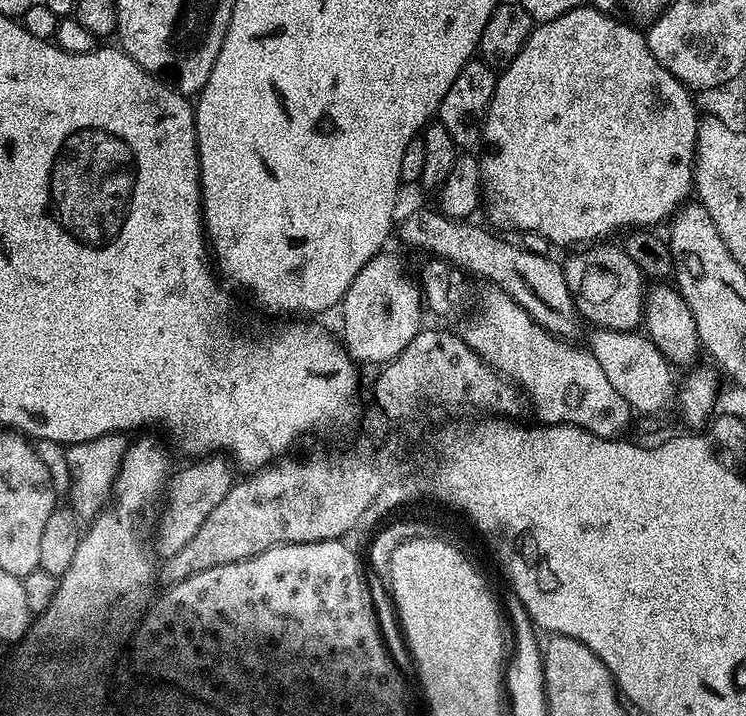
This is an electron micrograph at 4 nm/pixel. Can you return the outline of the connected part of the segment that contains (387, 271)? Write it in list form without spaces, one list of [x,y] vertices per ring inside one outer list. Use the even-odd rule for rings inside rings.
[[[382,250],[350,282],[338,312],[344,315],[342,342],[357,361],[383,366],[401,356],[410,346],[414,334],[422,327],[420,319],[426,316],[422,303],[422,289],[415,279],[408,277],[404,264],[389,250]]]

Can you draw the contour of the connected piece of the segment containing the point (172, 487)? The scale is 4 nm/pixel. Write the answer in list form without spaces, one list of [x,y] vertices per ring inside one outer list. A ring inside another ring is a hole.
[[[208,454],[193,460],[196,460],[193,464],[188,464],[177,472],[175,469],[171,473],[162,493],[164,509],[161,510],[160,520],[158,516],[158,523],[154,528],[154,540],[165,557],[173,556],[182,546],[186,546],[186,542],[190,542],[190,538],[194,538],[198,526],[202,526],[202,522],[206,520],[206,514],[210,514],[210,510],[218,506],[218,502],[232,489],[234,483],[233,465],[223,455]]]

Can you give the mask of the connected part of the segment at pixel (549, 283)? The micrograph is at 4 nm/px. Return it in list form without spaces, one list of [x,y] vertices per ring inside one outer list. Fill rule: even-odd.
[[[439,210],[420,212],[417,216],[410,217],[401,228],[399,225],[398,236],[400,232],[401,238],[416,248],[432,248],[431,255],[433,257],[446,260],[465,273],[478,272],[480,275],[486,276],[493,285],[510,294],[510,298],[514,298],[514,302],[518,302],[518,306],[522,306],[528,311],[530,318],[541,324],[548,332],[554,333],[561,340],[579,341],[579,336],[585,335],[586,324],[576,308],[575,298],[572,296],[571,290],[568,289],[563,267],[559,263],[556,265],[552,258],[547,255],[539,256],[536,253],[530,253],[519,243],[511,244],[508,240],[499,240],[495,236],[495,234],[497,235],[495,231],[492,231],[493,233],[487,232],[486,229],[479,228],[476,224],[468,223],[472,222],[464,218],[446,216]]]

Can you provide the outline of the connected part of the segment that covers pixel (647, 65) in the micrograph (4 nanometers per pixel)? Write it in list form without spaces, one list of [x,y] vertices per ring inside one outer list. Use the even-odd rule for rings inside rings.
[[[581,6],[570,10],[566,14],[562,14],[558,18],[553,20],[545,20],[537,23],[532,29],[532,33],[528,35],[528,41],[526,46],[522,46],[522,50],[518,54],[518,58],[514,58],[507,66],[497,75],[496,89],[492,95],[492,101],[488,107],[488,113],[484,119],[484,135],[482,137],[482,144],[484,148],[484,156],[480,160],[480,169],[482,170],[482,178],[480,179],[482,185],[482,204],[486,209],[488,207],[488,216],[497,224],[495,227],[500,228],[517,228],[517,233],[523,234],[525,232],[537,232],[542,235],[543,238],[549,240],[552,246],[558,246],[558,244],[578,244],[574,246],[584,246],[589,242],[599,241],[599,236],[606,236],[602,238],[608,238],[611,232],[616,232],[620,227],[624,227],[624,230],[644,230],[649,226],[660,226],[660,224],[667,221],[669,218],[676,215],[680,211],[682,205],[693,195],[694,192],[694,169],[696,166],[696,135],[698,134],[698,126],[700,120],[698,119],[698,109],[693,93],[689,89],[684,87],[682,82],[678,82],[678,78],[674,78],[674,74],[670,74],[670,70],[666,70],[666,66],[662,66],[658,62],[658,58],[654,58],[654,54],[650,50],[645,33],[640,32],[636,28],[631,28],[628,24],[623,24],[620,20],[615,20],[612,16],[607,16],[607,11],[593,8],[591,6]]]

